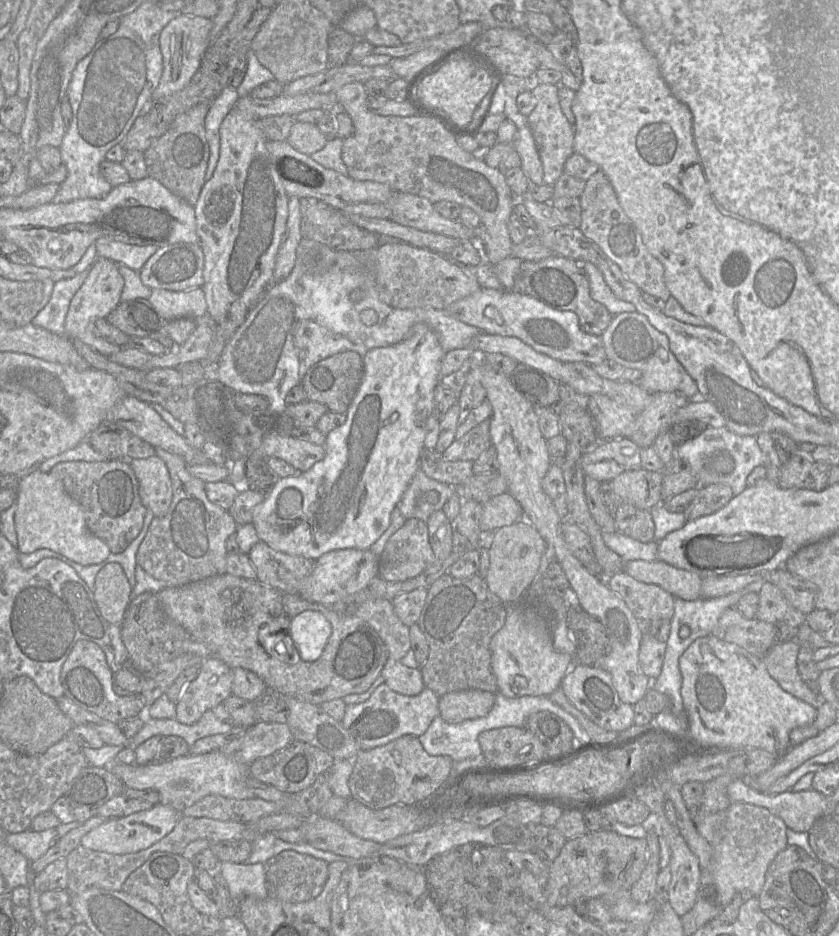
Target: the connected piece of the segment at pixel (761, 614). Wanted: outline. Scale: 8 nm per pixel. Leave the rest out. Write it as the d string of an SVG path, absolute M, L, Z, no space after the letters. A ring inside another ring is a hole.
M765 581L759 591L759 605L755 618L772 624L785 621L800 626L805 624L806 615L793 608L771 581Z

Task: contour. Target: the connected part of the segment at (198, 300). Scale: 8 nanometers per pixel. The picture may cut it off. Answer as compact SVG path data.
M202 287L182 291L155 288L152 289L148 300L168 321L182 317L196 319L207 313L207 303Z

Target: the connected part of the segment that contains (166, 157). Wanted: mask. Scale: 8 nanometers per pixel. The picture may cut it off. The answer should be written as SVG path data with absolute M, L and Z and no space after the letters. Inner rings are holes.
M200 103L178 115L169 129L144 151L148 176L158 180L193 208L205 183L209 159L204 121L210 105Z

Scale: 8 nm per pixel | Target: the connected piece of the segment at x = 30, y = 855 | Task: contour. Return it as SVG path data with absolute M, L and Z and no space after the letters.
M53 828L40 832L27 829L19 833L7 833L5 840L9 846L33 862L58 840L58 834Z

